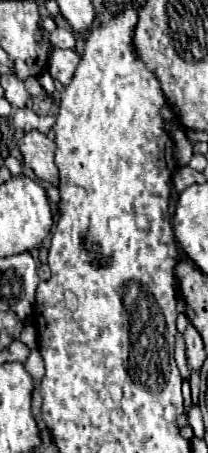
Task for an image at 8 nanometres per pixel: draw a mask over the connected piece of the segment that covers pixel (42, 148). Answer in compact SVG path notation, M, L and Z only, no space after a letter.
M30 130L20 138L18 148L26 160L26 166L30 166L40 180L58 184L58 168L54 164L56 144L46 134Z

